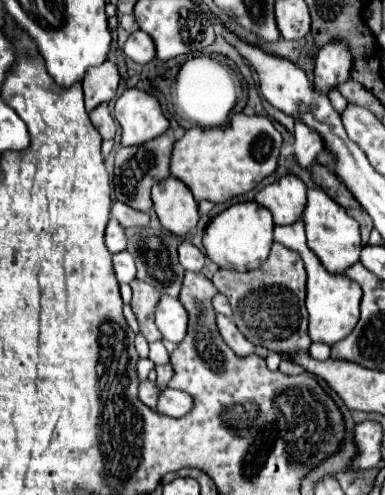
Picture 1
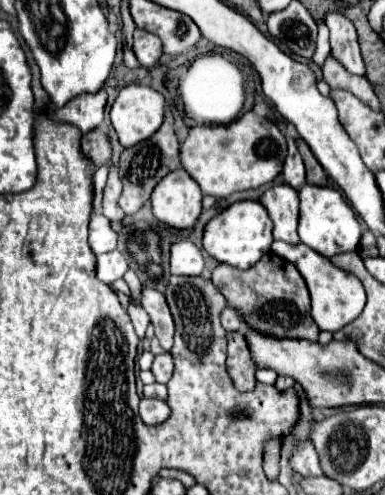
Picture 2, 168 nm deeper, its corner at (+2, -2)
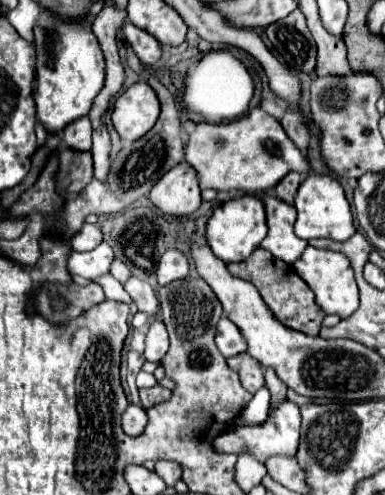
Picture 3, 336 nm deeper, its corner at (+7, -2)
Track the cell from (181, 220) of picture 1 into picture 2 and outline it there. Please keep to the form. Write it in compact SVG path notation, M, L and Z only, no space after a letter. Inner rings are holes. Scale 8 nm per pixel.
M182 168L170 172L152 192L152 210L160 222L172 228L192 228L202 212L200 186Z

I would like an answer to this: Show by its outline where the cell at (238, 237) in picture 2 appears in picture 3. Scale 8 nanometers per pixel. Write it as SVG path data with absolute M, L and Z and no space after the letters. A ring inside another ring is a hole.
M241 196L235 200L227 200L213 210L207 222L205 236L207 236L207 246L213 250L213 254L229 264L231 260L241 262L249 254L253 254L253 250L259 248L265 234L267 234L267 224L265 224L263 202L255 196Z

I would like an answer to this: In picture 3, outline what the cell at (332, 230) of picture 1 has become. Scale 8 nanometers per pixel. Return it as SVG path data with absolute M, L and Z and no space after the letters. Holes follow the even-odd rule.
M309 174L297 190L295 208L297 208L295 234L303 240L331 238L335 242L345 242L355 234L353 216L351 216L351 208L349 208L349 202L345 198L345 192L343 192L341 184L331 176Z

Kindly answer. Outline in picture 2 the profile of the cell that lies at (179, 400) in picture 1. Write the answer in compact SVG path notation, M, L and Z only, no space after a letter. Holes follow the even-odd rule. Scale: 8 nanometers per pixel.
M142 398L140 400L140 418L142 422L146 422L148 426L154 426L154 424L160 424L162 420L166 420L170 414L170 406L166 406L164 400L146 400Z

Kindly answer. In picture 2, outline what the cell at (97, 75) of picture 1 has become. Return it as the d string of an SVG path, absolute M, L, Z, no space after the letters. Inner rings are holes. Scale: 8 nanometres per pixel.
M106 90L98 94L82 94L82 98L74 98L70 106L56 110L58 122L76 126L82 134L88 134L102 126L104 122L104 106L106 106Z

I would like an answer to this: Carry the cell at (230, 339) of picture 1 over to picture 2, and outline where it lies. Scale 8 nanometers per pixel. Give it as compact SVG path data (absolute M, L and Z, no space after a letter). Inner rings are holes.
M242 332L228 334L228 374L234 382L234 388L240 392L250 392L256 386L256 366L250 358L248 344Z

